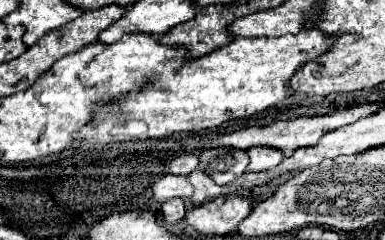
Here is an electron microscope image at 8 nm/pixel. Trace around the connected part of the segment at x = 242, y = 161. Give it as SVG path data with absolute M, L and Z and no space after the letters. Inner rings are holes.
M213 147L201 151L199 159L201 159L199 169L207 171L207 175L211 175L211 179L215 179L215 183L219 185L233 183L247 171L249 165L247 151L233 147Z

